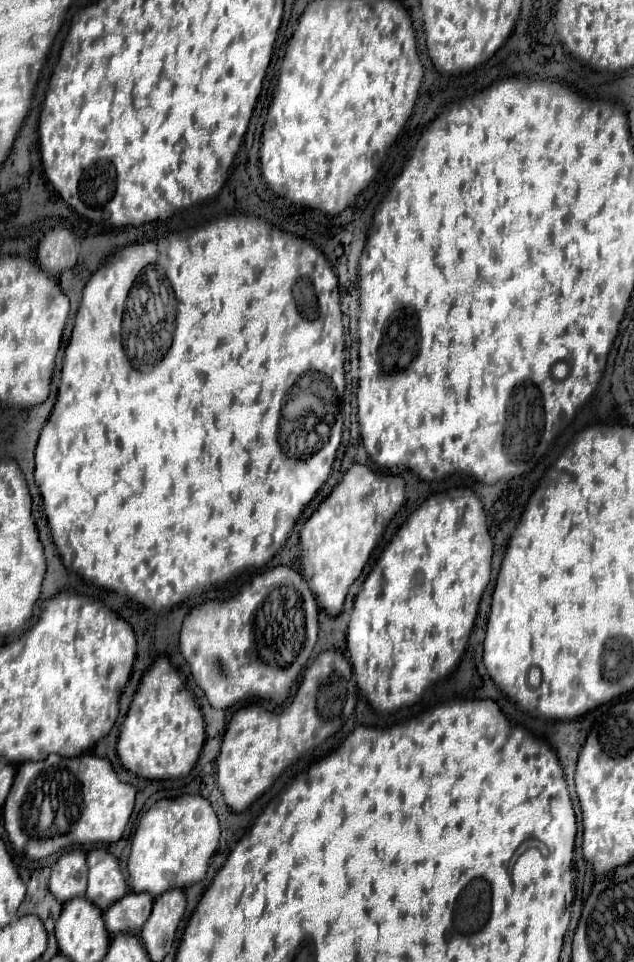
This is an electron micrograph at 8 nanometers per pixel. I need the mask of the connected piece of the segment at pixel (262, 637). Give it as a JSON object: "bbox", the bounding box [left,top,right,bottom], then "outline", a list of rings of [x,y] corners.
{"bbox":[179,565,319,709],"outline":[[[279,565],[255,575],[233,599],[225,603],[207,601],[193,609],[183,621],[179,649],[191,667],[195,683],[203,689],[205,697],[215,709],[227,709],[247,697],[261,697],[273,701],[275,705],[283,705],[297,685],[297,677],[305,669],[317,643],[317,613],[319,605],[305,579],[291,567]]]}

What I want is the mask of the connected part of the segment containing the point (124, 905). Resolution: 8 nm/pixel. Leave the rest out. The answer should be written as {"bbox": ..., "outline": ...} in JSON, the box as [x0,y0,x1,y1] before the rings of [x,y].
{"bbox":[103,893,153,935],"outline":[[[127,893],[103,913],[109,935],[119,935],[125,931],[137,935],[149,919],[151,909],[153,897],[149,893]]]}

